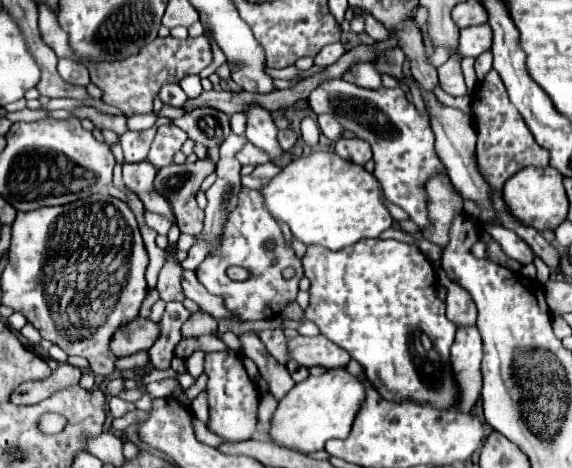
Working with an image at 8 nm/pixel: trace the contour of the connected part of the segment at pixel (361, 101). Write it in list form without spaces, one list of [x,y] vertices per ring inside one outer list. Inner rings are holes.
[[[326,79],[308,95],[310,109],[320,115],[332,115],[344,129],[352,131],[356,137],[362,137],[372,145],[374,153],[374,175],[382,185],[386,199],[398,207],[402,207],[410,219],[424,229],[428,223],[428,195],[424,191],[424,183],[440,173],[444,165],[440,163],[434,151],[434,133],[430,129],[428,115],[420,115],[416,107],[406,99],[402,87],[394,89],[364,89],[356,87],[344,79]]]

